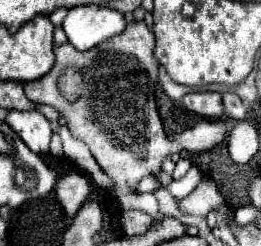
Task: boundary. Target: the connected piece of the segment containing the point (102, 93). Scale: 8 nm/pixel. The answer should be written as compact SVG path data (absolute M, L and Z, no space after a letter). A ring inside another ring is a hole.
M133 21L125 27L123 33L103 41L89 51L75 51L71 43L55 47L57 61L53 69L43 77L25 83L23 89L29 101L55 107L65 119L73 137L87 143L101 171L113 181L111 195L121 209L139 209L155 218L159 213L155 191L139 193L139 181L149 175L155 177L157 171L161 171L163 159L169 155L182 150L191 153L207 151L223 143L227 137L227 127L221 121L199 121L176 139L165 135L163 123L155 107L155 83L159 63L153 57L153 49L155 37L147 29L145 21ZM69 65L83 65L83 79L89 85L87 97L81 97L75 103L69 103L57 87L61 73L65 73Z

